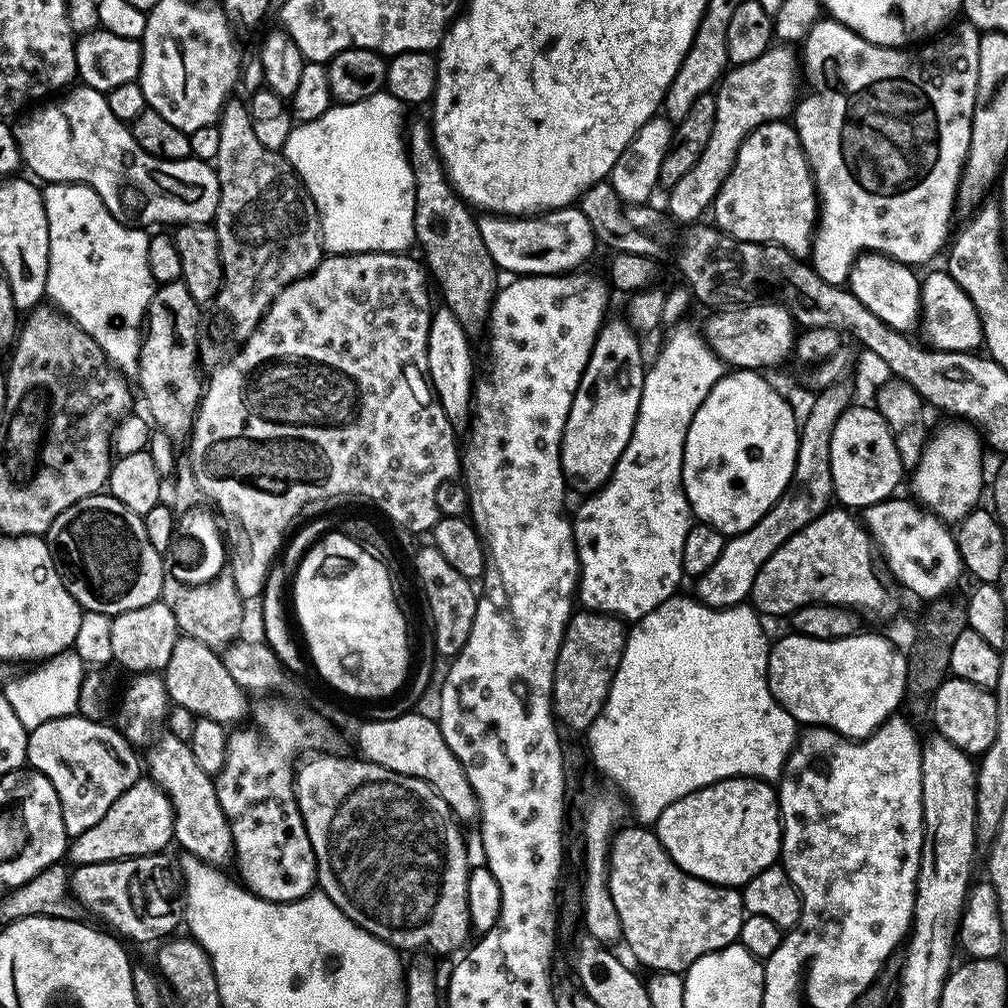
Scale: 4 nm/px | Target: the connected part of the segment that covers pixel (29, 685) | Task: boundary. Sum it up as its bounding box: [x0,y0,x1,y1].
[4,648,86,731]

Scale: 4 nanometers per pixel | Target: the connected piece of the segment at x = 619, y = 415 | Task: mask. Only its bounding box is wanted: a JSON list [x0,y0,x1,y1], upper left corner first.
[560,318,646,488]

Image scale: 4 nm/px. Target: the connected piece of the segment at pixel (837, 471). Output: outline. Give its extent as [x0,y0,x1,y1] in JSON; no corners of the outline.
[829,406,906,510]

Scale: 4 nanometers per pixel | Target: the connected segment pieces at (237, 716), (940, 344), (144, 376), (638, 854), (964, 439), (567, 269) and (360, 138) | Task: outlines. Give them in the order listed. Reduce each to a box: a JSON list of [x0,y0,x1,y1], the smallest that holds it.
[[162,635,250,726],[920,270,984,352],[137,281,204,442],[608,827,746,974],[910,422,986,522],[478,206,598,276],[282,90,416,254]]

